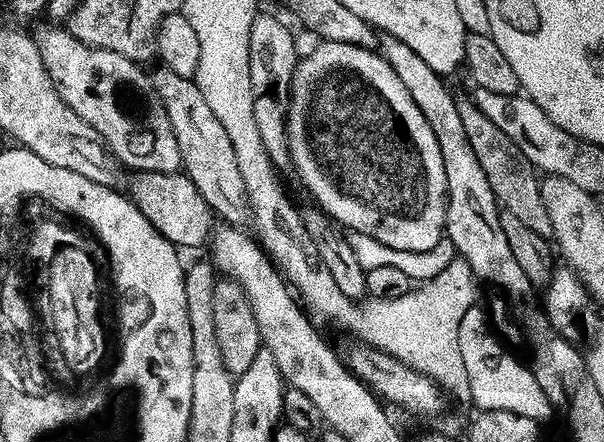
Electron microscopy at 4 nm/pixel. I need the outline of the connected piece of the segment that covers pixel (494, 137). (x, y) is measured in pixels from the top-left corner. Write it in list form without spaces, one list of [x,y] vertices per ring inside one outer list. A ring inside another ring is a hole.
[[[457,93],[455,105],[458,114],[461,115],[466,138],[469,139],[470,146],[473,147],[474,154],[477,155],[478,162],[481,163],[482,170],[485,171],[486,178],[489,179],[490,188],[495,194],[497,203],[505,211],[517,216],[532,232],[547,240],[551,239],[553,226],[550,223],[546,206],[542,205],[537,169],[529,162],[522,150],[507,137],[506,132],[491,122],[482,110],[478,110],[473,97]]]

